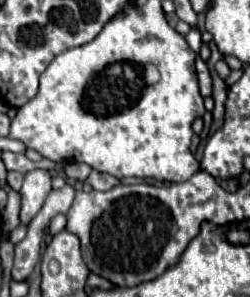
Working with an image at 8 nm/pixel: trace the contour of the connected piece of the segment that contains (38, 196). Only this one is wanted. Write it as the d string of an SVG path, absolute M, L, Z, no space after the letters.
M32 170L26 174L20 190L20 196L22 196L20 224L24 226L30 224L30 220L40 212L50 190L52 190L52 180L46 170Z

